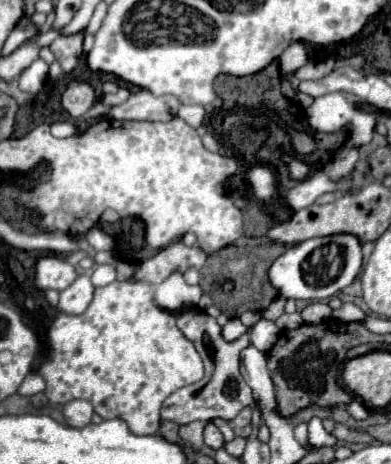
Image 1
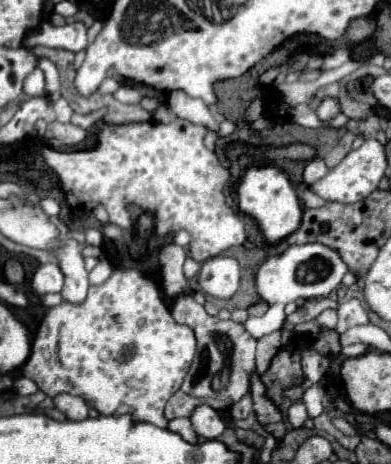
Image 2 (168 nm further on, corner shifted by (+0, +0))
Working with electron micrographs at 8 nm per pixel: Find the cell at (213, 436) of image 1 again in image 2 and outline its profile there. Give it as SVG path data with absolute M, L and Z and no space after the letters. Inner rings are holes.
M202 404L200 408L196 408L196 410L192 412L190 422L192 422L194 432L196 432L198 436L206 438L206 440L218 438L218 436L224 432L224 428L226 428L226 426L224 426L224 420L220 418L220 414L218 414L214 408L206 406L206 404Z

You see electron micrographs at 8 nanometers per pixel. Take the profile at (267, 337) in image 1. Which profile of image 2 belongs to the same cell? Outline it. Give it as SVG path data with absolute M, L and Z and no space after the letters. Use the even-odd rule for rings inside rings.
M302 244L302 246L290 246L280 256L270 256L256 274L256 290L258 296L268 304L266 318L256 320L250 318L244 322L244 328L254 336L262 338L266 334L278 332L286 320L284 306L298 298L322 298L328 296L332 290L336 290L342 282L342 276L348 272L348 266L342 262L340 254L332 248L326 248L322 244Z

